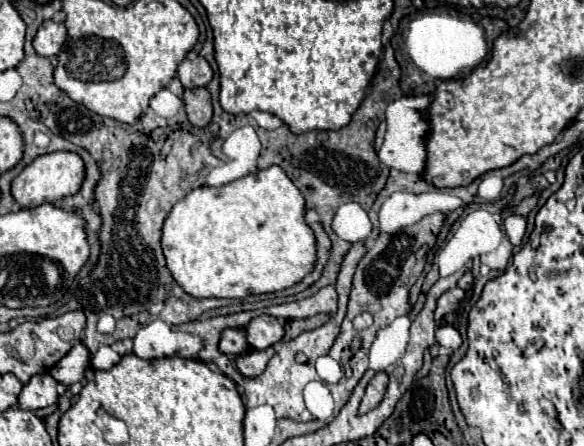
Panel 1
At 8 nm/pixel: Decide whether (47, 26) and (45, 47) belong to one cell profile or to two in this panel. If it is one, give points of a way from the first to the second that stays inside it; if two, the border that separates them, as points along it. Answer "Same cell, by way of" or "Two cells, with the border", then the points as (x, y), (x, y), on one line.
Same cell, by way of (47, 37)

